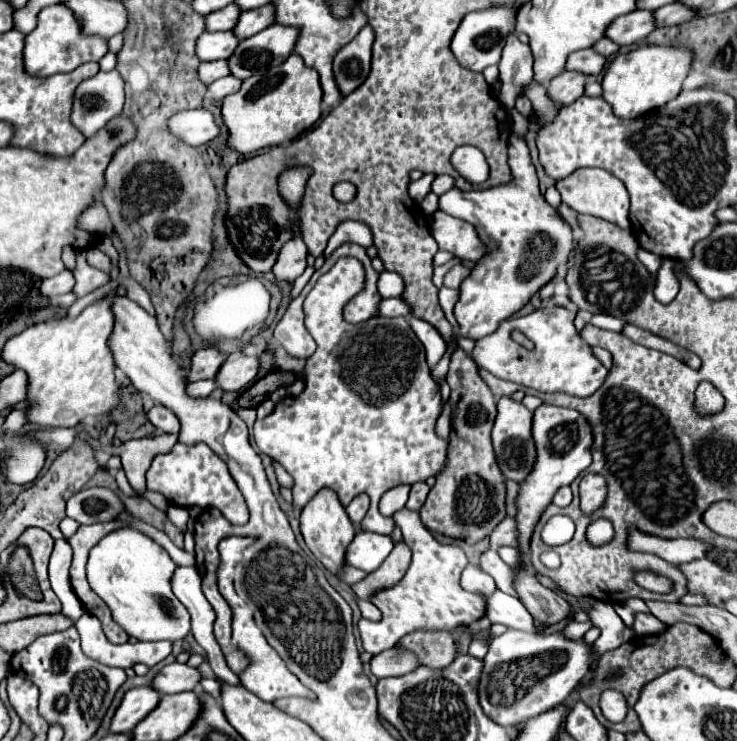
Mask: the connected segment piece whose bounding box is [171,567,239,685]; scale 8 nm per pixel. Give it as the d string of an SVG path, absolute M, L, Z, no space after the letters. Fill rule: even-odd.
M177 567L175 573L173 573L173 577L171 577L171 589L173 589L175 597L187 607L187 611L189 611L189 615L191 615L191 633L195 635L195 641L205 649L207 661L209 661L211 669L215 671L215 675L217 675L219 679L227 681L229 685L239 685L237 675L227 667L227 661L225 661L225 657L223 657L223 651L221 651L219 643L217 643L215 637L213 637L215 611L213 611L211 603L209 603L209 601L205 599L205 595L203 595L203 589L201 589L201 577L199 577L197 569L195 569L195 567Z

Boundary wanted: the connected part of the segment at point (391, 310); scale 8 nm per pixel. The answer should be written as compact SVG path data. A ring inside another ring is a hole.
M383 299L379 303L379 315L383 315L383 317L409 315L409 305L403 299Z

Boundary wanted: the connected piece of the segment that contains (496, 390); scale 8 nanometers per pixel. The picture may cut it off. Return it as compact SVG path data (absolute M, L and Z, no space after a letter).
M479 369L479 375L481 375L481 379L489 385L489 389L493 391L493 395L495 397L503 397L503 395L512 395L516 391L523 390L525 391L525 395L534 395L535 392L531 391L531 389L527 389L527 387L520 387L518 384L509 383L509 381L501 381L501 379L497 379L497 377L493 377L493 375L487 371L483 371L483 369Z

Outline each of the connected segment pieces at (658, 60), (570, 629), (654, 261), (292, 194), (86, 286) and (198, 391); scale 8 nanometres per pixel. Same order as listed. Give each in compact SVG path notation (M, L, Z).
M643 45L629 53L619 53L603 75L603 99L621 119L635 119L679 95L683 79L691 67L691 51L677 47Z
M571 621L571 623L565 627L563 635L565 635L565 637L571 637L571 639L581 639L589 627L591 627L591 623L589 623L589 621L585 621L585 623Z
M639 247L637 257L639 257L639 261L649 269L649 273L653 273L653 275L657 273L657 269L659 269L659 265L661 265L661 257L659 257L659 255L649 253L649 251L645 251L645 249Z
M287 169L281 177L279 177L279 191L285 197L285 201L289 201L291 205L299 205L299 197L303 197L303 189L307 183L311 169Z
M77 249L77 263L75 263L73 275L75 275L75 281L77 281L73 293L77 297L85 297L87 293L91 293L91 291L95 291L95 289L99 289L99 287L103 287L103 285L109 283L109 277L103 271L87 265L85 249L83 251Z
M213 379L195 381L195 383L189 383L189 385L187 385L187 395L189 395L189 397L195 397L195 399L199 399L199 397L209 397L215 387L217 387L217 385L215 385Z

